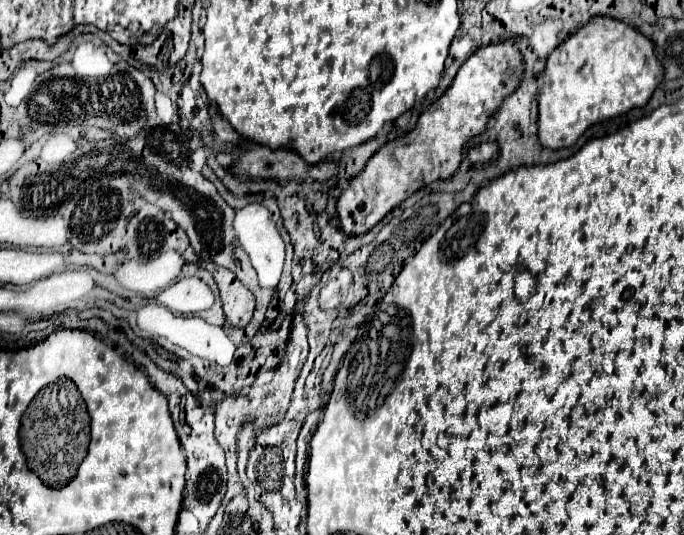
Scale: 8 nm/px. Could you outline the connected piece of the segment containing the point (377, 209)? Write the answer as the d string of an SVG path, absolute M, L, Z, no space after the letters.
M507 40L477 48L477 52L463 62L447 92L419 116L417 126L381 146L367 162L365 170L351 178L349 188L337 200L339 228L345 232L345 236L369 232L419 188L435 180L451 178L461 164L461 148L471 136L477 136L487 128L495 108L499 108L507 92L517 88L521 72L521 56L513 42Z

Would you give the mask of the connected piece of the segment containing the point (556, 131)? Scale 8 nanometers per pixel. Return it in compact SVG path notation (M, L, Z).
M593 16L585 26L565 38L549 56L543 70L543 86L537 94L537 138L539 144L551 150L559 150L577 142L577 138L595 122L613 118L623 114L631 108L645 106L651 98L655 86L661 82L661 64L653 54L653 44L633 26L607 18L607 16Z

